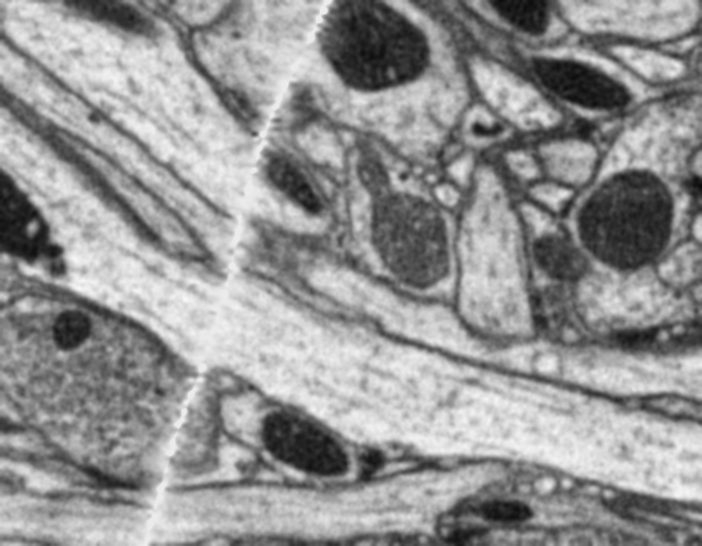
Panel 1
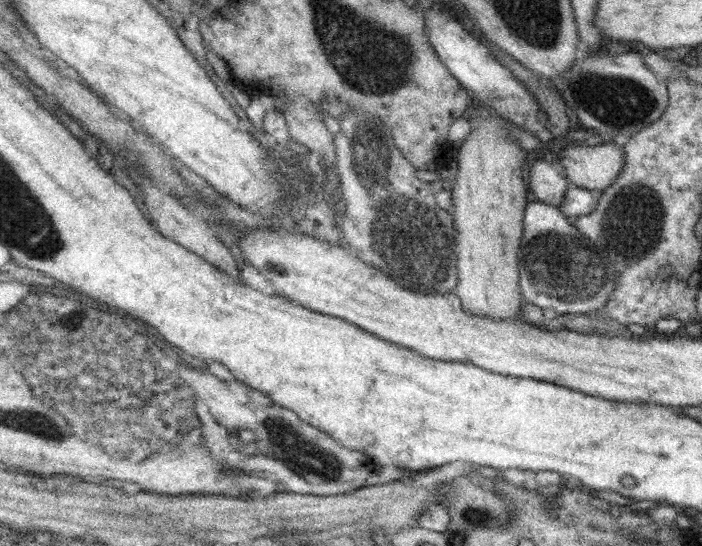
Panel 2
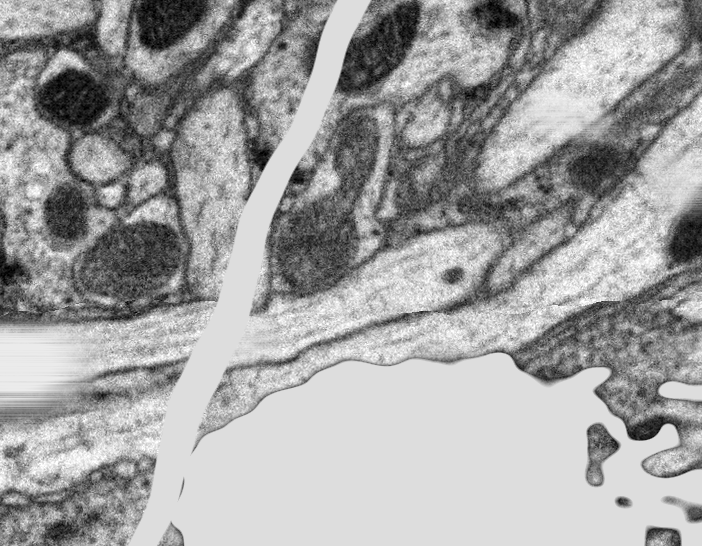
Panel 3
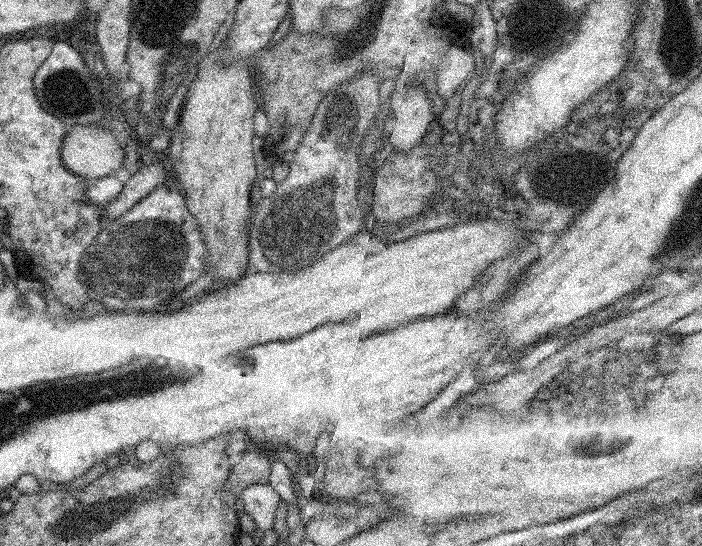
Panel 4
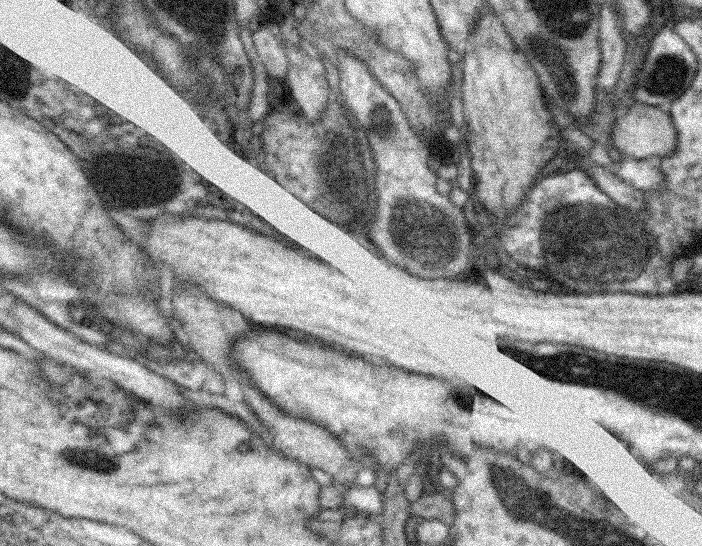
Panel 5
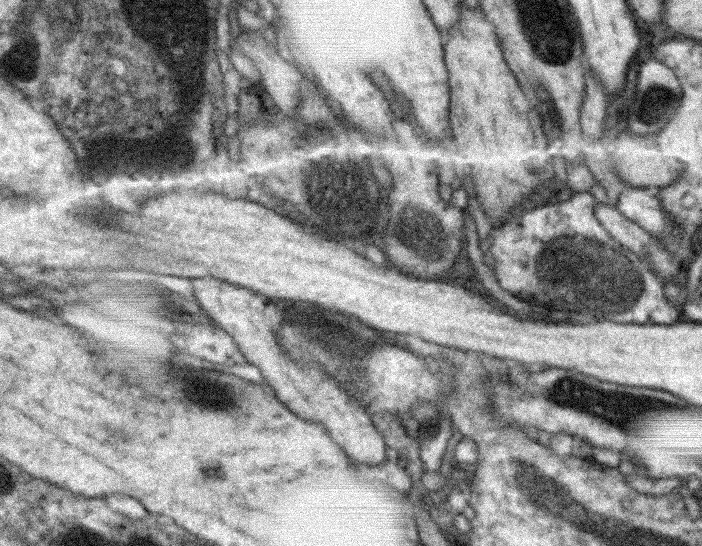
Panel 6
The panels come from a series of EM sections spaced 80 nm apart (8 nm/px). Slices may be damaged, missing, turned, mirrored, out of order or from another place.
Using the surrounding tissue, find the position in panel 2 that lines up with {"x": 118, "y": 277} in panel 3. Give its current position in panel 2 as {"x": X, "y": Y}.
{"x": 581, "y": 285}

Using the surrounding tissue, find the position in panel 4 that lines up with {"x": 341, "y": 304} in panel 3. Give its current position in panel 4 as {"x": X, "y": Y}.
{"x": 320, "y": 287}

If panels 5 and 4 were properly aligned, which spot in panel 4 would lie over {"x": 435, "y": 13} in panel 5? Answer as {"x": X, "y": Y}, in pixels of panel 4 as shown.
{"x": 282, "y": 0}

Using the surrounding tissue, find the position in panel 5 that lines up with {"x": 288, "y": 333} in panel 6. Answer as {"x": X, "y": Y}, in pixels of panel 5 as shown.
{"x": 272, "y": 356}

